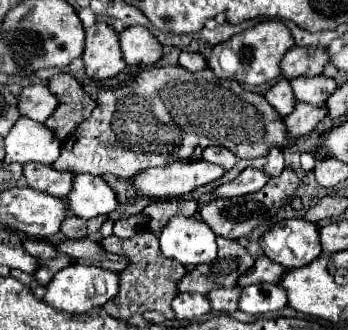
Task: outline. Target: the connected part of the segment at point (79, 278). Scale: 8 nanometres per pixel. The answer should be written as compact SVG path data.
M68 265L60 273L56 273L56 277L52 277L52 281L46 285L46 295L42 297L42 301L58 311L88 313L90 309L102 307L116 293L118 293L118 273L108 273L104 269L86 265Z

